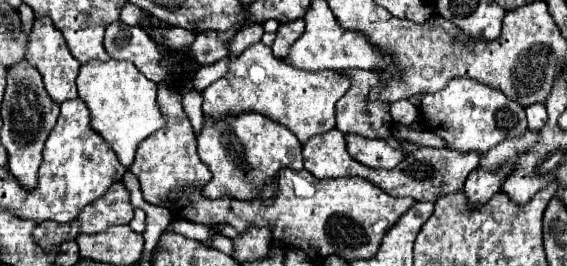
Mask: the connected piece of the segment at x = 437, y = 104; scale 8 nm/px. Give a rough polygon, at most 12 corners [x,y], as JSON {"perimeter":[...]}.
{"perimeter":[[472,78],[424,96],[420,126],[480,154],[528,130],[524,108]]}

